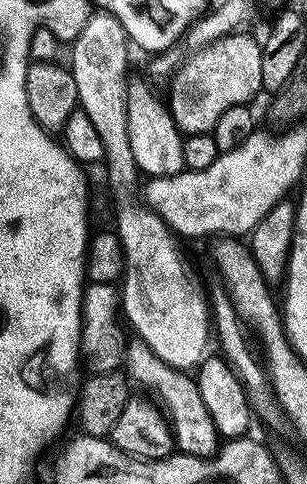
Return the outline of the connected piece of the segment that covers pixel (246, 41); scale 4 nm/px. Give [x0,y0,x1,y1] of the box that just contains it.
[170,32,264,135]

